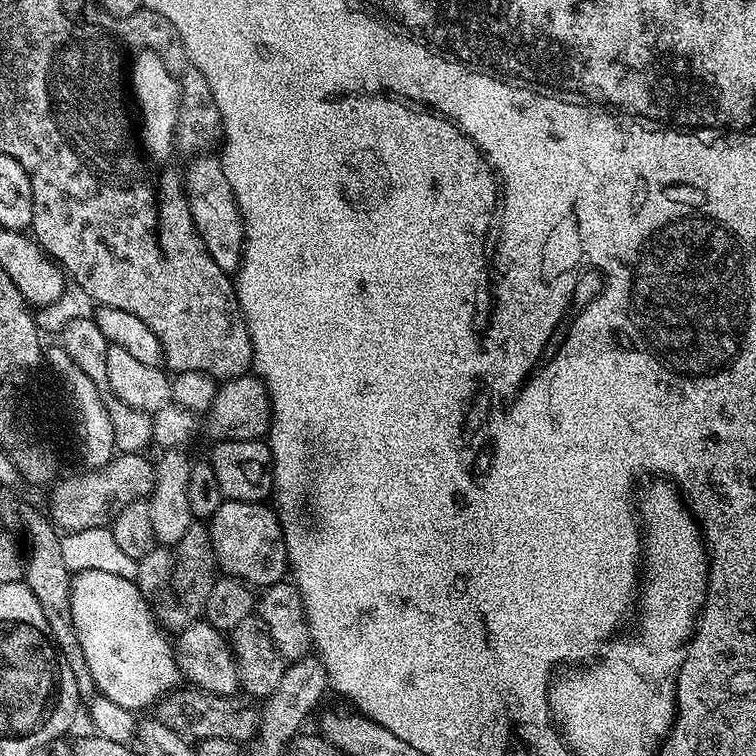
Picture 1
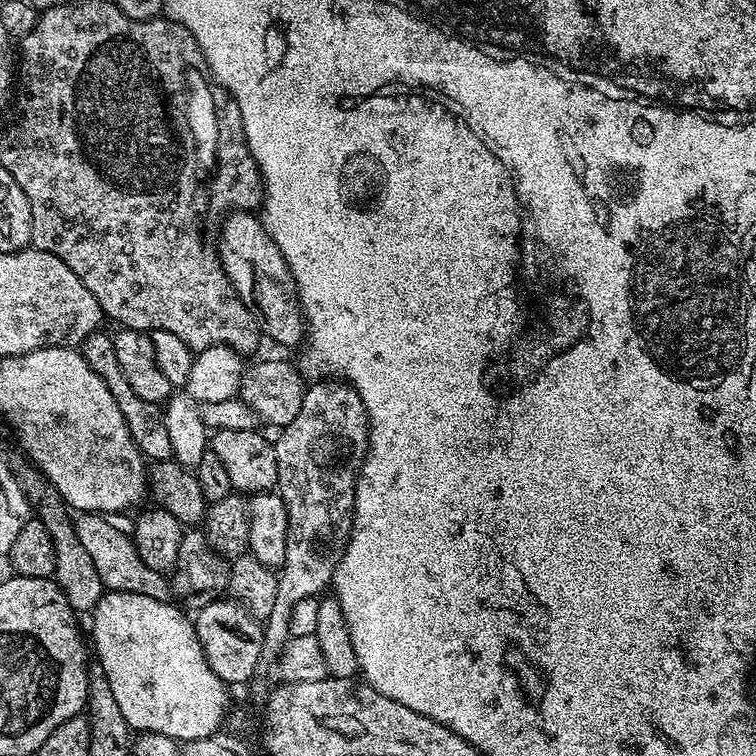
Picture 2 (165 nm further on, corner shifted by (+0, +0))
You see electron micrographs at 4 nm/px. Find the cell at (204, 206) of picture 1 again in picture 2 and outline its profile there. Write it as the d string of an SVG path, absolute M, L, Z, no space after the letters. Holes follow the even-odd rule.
M229 212L218 232L218 251L224 273L230 278L242 302L256 313L265 337L284 348L303 345L306 340L306 317L297 299L296 280L288 269L282 250L270 238L259 215L252 212Z

